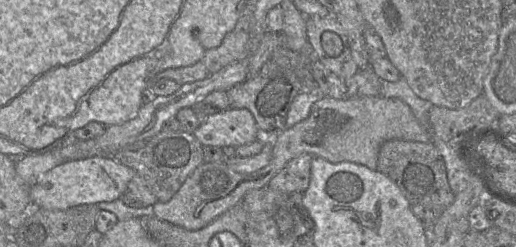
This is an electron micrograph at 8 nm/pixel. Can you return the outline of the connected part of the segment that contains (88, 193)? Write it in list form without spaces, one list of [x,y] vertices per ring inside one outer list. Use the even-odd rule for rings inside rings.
[[[93,156],[63,162],[52,168],[30,188],[32,207],[66,210],[81,204],[120,199],[135,172],[112,156]]]

